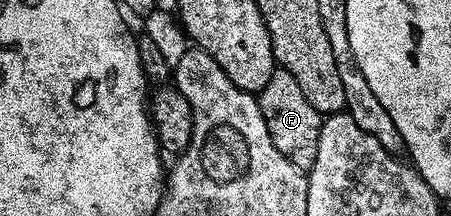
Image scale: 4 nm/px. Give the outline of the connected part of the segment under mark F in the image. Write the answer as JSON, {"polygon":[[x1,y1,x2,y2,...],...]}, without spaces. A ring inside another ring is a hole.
{"polygon":[[280,68,273,72,273,76,269,76,269,84,265,84,257,97,265,128,269,128,269,136,273,140,273,148,277,148,277,152,281,152,281,156,285,156,285,160,289,160,289,164,293,164,298,170,310,171,313,160,317,160,317,140,321,136,324,115,319,114,305,100,300,85,290,72]]}

